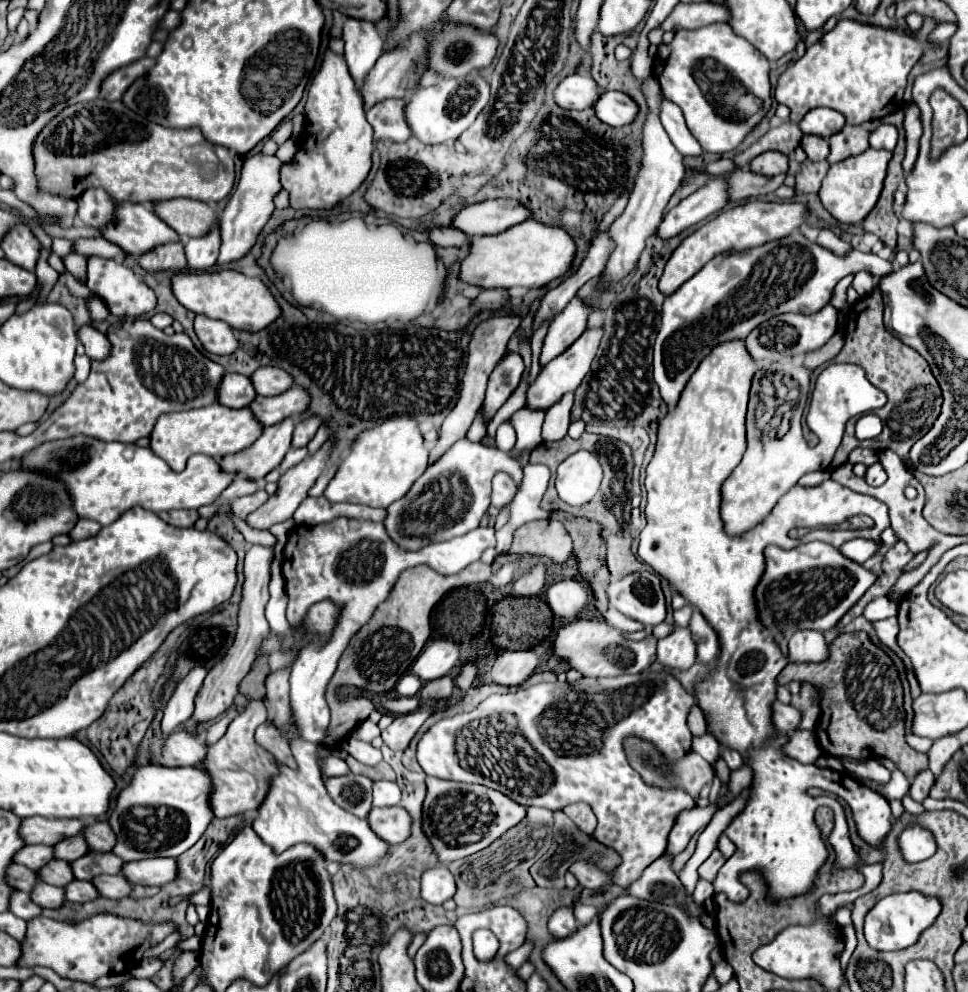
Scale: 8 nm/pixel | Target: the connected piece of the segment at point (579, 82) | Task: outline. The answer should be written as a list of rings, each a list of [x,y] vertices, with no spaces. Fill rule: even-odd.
[[[571,74],[555,88],[555,102],[567,110],[593,108],[603,88],[589,74]]]

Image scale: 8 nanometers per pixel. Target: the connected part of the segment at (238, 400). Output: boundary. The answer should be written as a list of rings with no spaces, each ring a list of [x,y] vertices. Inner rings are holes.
[[[225,374],[223,384],[219,388],[219,404],[229,408],[245,408],[257,398],[255,386],[251,378],[241,374]]]

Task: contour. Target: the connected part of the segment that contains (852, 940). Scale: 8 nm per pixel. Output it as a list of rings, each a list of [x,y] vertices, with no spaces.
[[[853,926],[841,928],[841,934],[843,934],[843,940],[845,940],[845,950],[843,950],[843,954],[841,954],[841,968],[843,968],[843,972],[845,972],[845,970],[847,970],[847,962],[849,962],[853,950],[855,950],[855,946],[857,946],[857,938],[855,938]]]

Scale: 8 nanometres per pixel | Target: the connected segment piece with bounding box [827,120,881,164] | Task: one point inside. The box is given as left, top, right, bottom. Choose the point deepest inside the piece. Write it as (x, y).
(853, 140)

